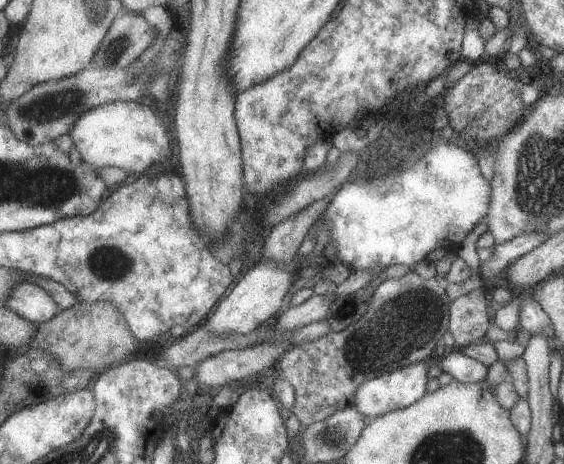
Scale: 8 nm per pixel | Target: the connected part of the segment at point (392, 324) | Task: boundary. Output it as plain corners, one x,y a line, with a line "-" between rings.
408,271
399,279
384,280
376,286
370,299
370,307
352,325
344,329
338,328
316,341
308,341
288,350
276,372
288,379
297,391
297,404
293,413
302,427
308,428
312,423
324,421
334,412
354,406
355,393
368,379
426,359
436,345
441,343
441,337
448,329
450,304
451,300
446,296
444,285
439,280
423,279
415,271

